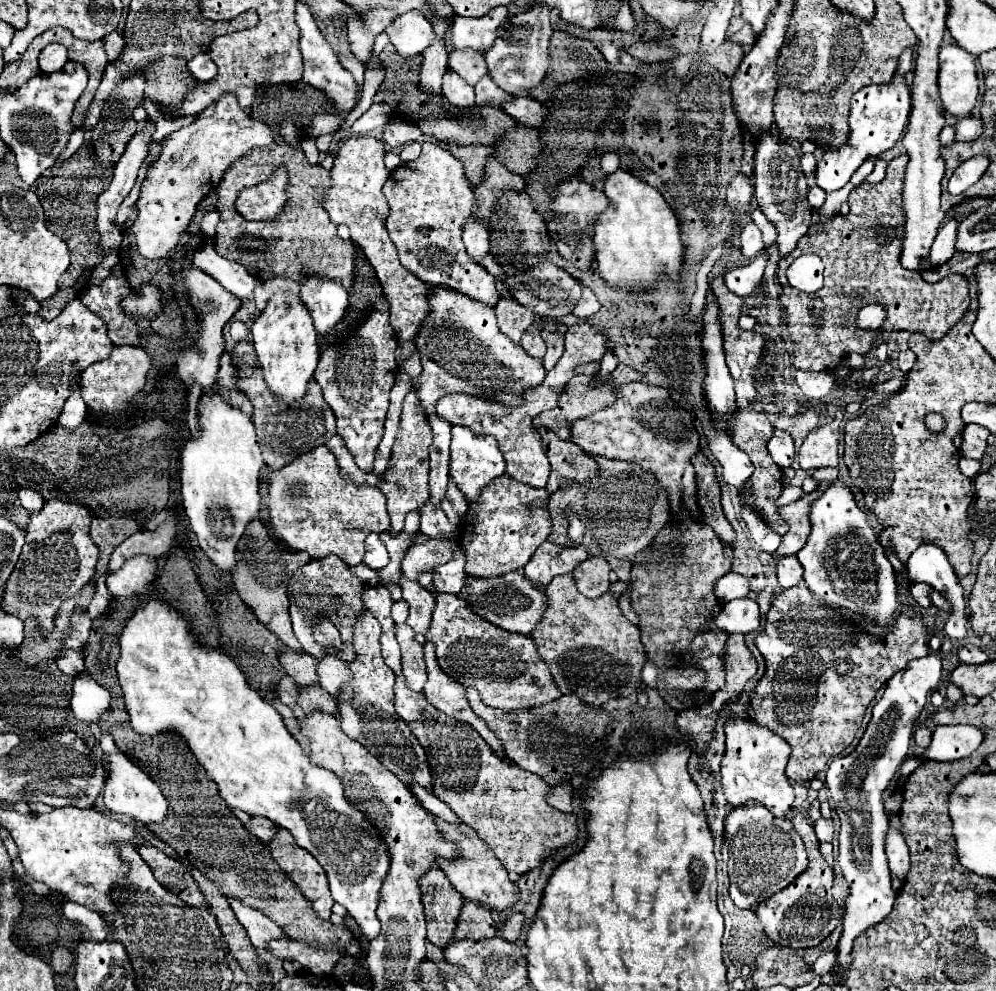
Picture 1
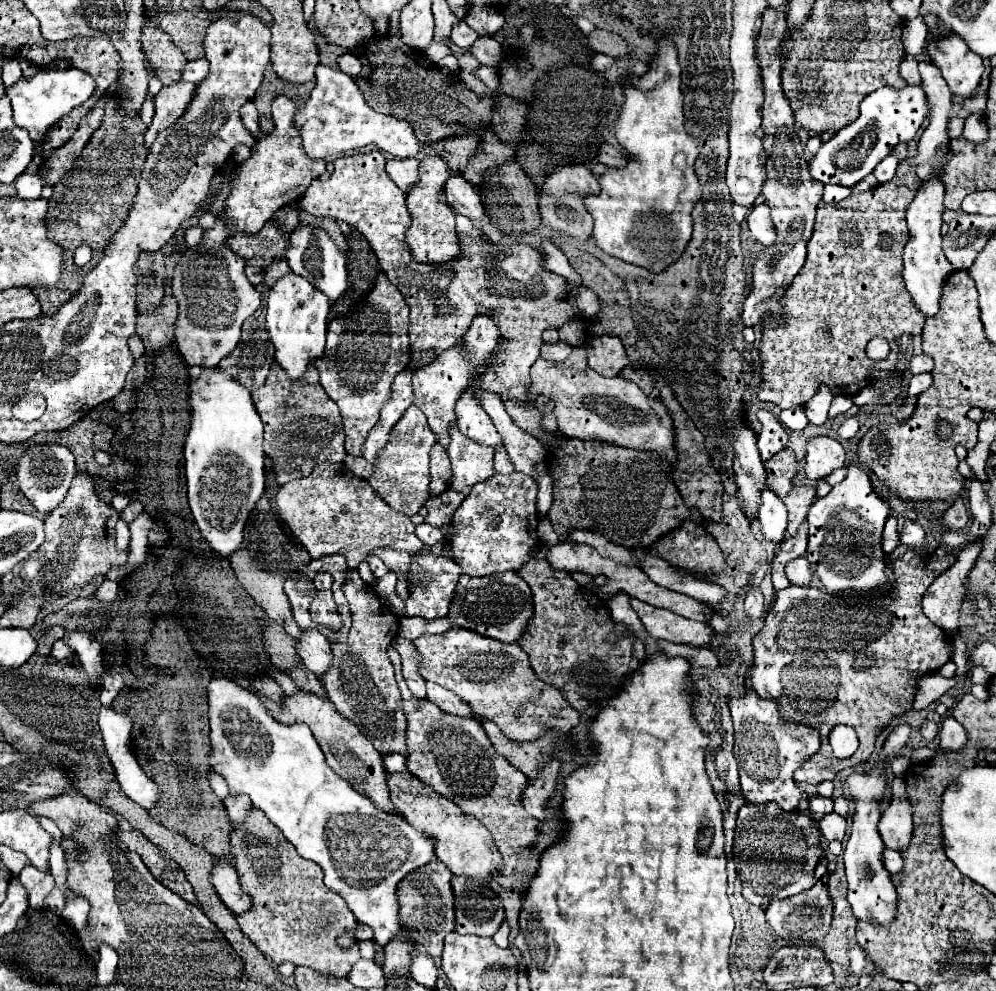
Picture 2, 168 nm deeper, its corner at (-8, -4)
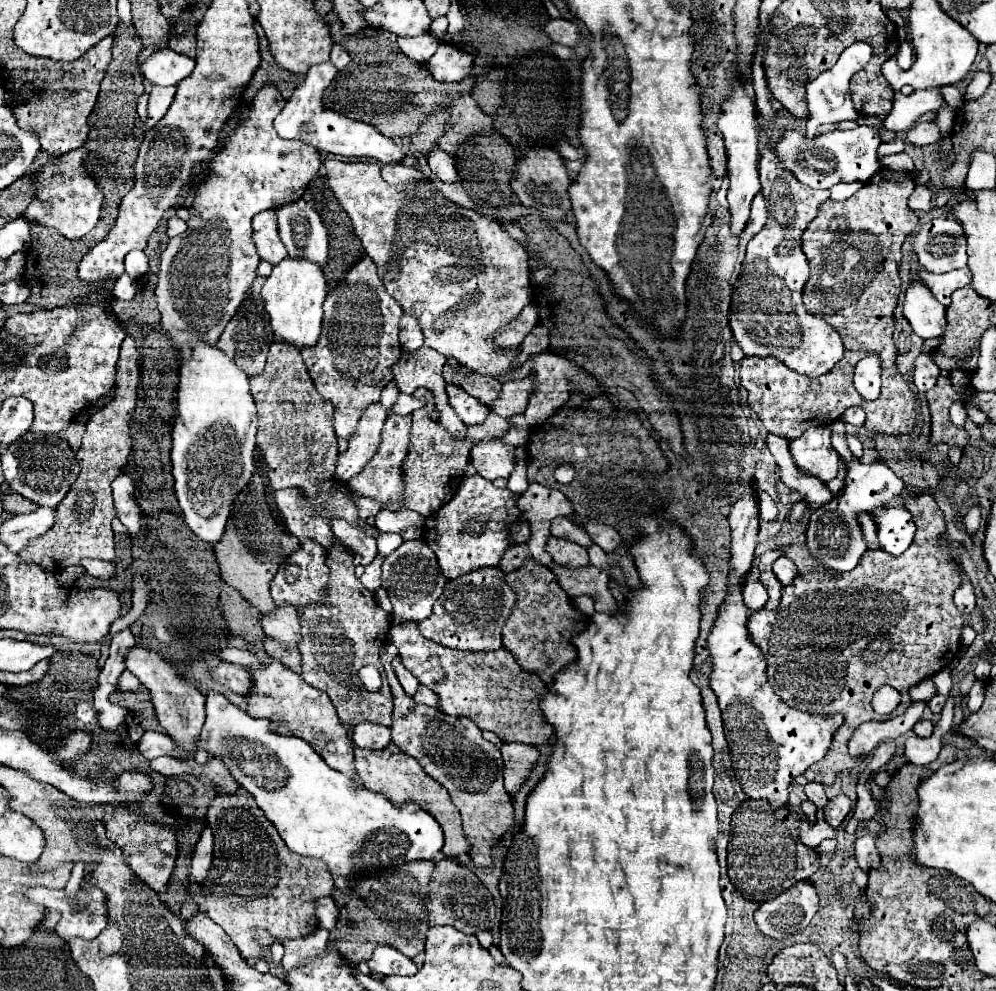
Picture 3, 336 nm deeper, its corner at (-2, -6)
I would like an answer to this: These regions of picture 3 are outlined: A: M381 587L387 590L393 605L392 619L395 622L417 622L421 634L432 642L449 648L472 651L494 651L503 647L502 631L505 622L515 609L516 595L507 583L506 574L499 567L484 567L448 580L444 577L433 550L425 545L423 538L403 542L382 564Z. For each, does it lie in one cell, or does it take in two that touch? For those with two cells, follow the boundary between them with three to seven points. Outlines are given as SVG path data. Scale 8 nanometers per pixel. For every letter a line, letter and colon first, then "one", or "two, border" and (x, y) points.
A: two, border (448, 580), (442, 592), (432, 604), (431, 613), (418, 623)

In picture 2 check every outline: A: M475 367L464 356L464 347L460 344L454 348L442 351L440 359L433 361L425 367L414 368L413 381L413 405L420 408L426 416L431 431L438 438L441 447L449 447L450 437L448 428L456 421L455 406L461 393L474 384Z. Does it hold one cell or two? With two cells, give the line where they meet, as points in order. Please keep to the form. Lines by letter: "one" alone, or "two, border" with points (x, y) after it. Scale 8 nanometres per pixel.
A: one

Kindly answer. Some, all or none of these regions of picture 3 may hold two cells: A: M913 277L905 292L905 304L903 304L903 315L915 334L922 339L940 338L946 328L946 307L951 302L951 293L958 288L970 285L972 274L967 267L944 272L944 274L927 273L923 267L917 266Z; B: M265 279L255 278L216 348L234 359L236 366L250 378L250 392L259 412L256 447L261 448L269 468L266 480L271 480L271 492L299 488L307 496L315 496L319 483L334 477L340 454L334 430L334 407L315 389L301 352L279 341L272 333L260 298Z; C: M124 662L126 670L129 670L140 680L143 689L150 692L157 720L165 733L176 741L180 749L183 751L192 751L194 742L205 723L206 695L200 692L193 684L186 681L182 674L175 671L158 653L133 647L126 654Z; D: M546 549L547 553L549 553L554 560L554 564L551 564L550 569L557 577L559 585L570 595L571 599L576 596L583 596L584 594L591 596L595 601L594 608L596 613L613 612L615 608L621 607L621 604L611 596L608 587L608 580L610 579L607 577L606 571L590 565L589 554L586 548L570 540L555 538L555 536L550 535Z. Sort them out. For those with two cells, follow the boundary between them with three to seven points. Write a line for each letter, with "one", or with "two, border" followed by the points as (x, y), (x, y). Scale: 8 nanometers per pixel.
A: two, border (915, 272), (930, 291), (946, 306)
B: two, border (276, 340), (268, 348), (262, 372), (250, 378)
C: one
D: two, border (554, 563), (556, 562), (568, 568), (582, 568), (587, 564), (589, 565)

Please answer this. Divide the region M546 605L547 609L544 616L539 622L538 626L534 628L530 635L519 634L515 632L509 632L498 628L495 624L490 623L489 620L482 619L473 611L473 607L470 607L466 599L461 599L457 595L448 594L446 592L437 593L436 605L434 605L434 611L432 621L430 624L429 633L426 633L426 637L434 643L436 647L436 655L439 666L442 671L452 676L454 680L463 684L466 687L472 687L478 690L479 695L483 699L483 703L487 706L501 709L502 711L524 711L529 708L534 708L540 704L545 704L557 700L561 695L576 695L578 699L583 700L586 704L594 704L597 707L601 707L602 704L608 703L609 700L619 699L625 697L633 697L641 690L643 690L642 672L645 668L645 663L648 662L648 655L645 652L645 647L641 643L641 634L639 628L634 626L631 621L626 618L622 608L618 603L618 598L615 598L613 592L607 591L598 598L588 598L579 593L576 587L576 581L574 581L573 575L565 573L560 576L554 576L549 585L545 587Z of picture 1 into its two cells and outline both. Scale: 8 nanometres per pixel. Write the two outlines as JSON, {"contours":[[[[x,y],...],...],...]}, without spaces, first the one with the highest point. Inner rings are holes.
{"contours":[[[[573,575],[554,576],[545,587],[547,609],[538,626],[531,632],[541,658],[549,666],[554,683],[562,695],[576,695],[586,704],[601,707],[609,700],[633,697],[643,690],[642,672],[648,655],[641,643],[639,628],[626,618],[613,592],[607,591],[598,598],[588,598],[579,593]]],[[[446,592],[437,593],[435,596],[436,605],[429,633],[426,637],[434,643],[439,666],[442,671],[452,676],[454,680],[466,687],[478,690],[487,706],[501,709],[502,711],[524,711],[534,708],[540,704],[545,704],[557,700],[562,693],[554,683],[554,678],[550,675],[549,666],[541,658],[537,644],[531,635],[509,632],[498,628],[489,620],[482,619],[473,611],[466,599],[461,599],[457,595]]]]}

